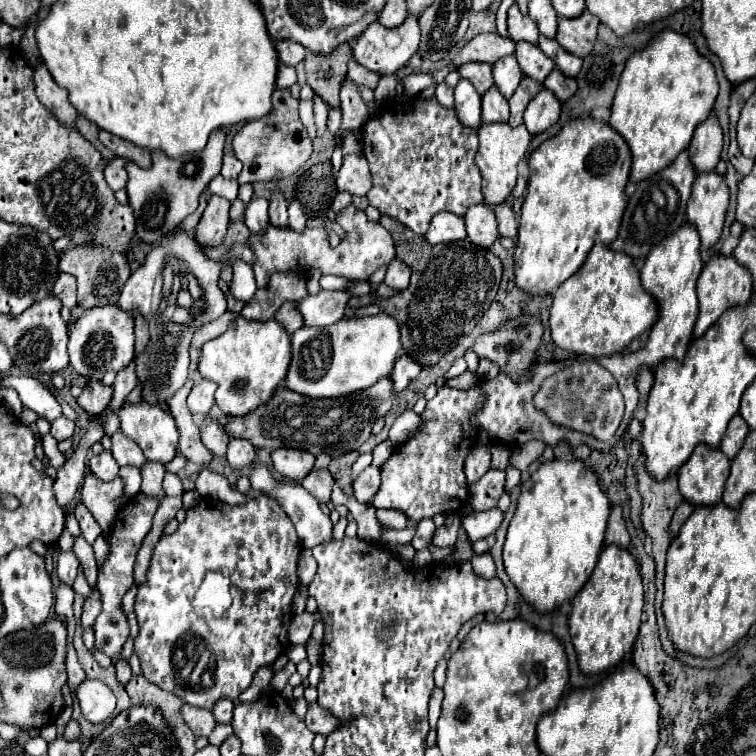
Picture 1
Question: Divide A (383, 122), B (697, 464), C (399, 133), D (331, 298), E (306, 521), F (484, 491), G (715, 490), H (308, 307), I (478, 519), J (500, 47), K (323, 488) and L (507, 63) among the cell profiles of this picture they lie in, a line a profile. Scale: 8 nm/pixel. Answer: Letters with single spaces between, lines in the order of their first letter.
A C
B G
D H
E
F
I
J
K
L

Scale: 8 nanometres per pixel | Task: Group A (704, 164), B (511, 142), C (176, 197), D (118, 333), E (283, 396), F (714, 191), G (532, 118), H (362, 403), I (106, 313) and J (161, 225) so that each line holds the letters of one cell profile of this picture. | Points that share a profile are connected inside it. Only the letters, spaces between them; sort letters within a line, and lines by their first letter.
A
B
C J
D I
E H
F
G

